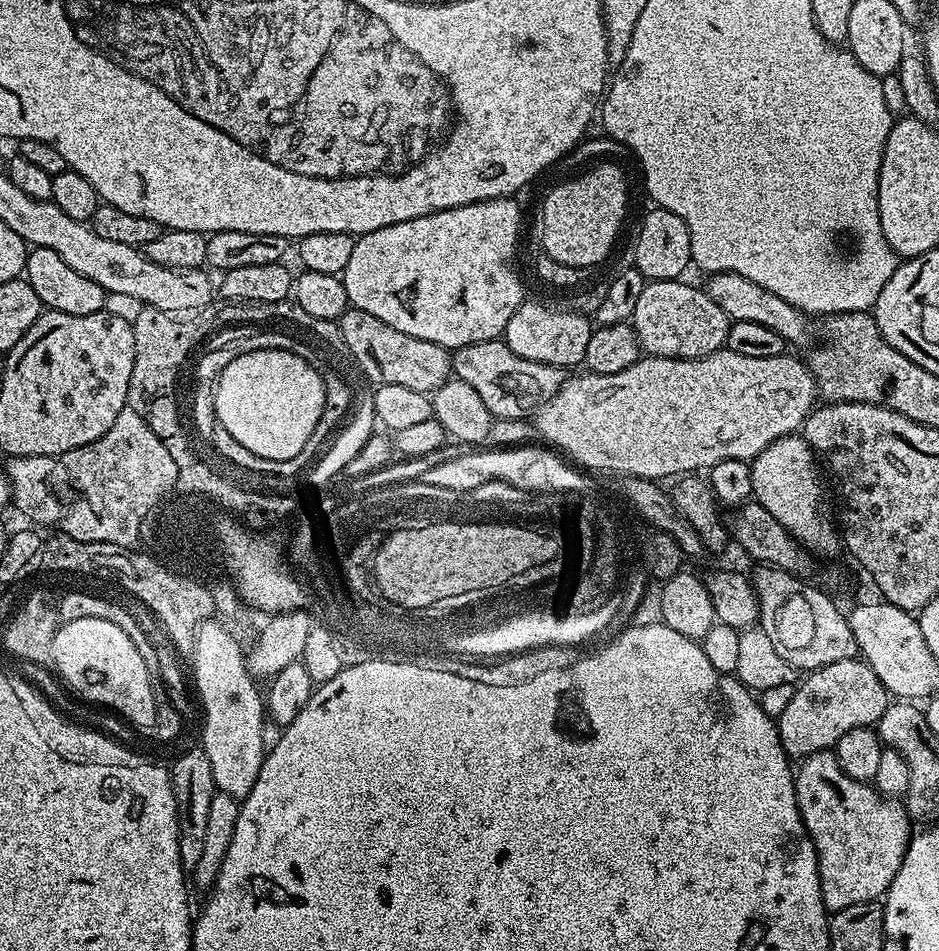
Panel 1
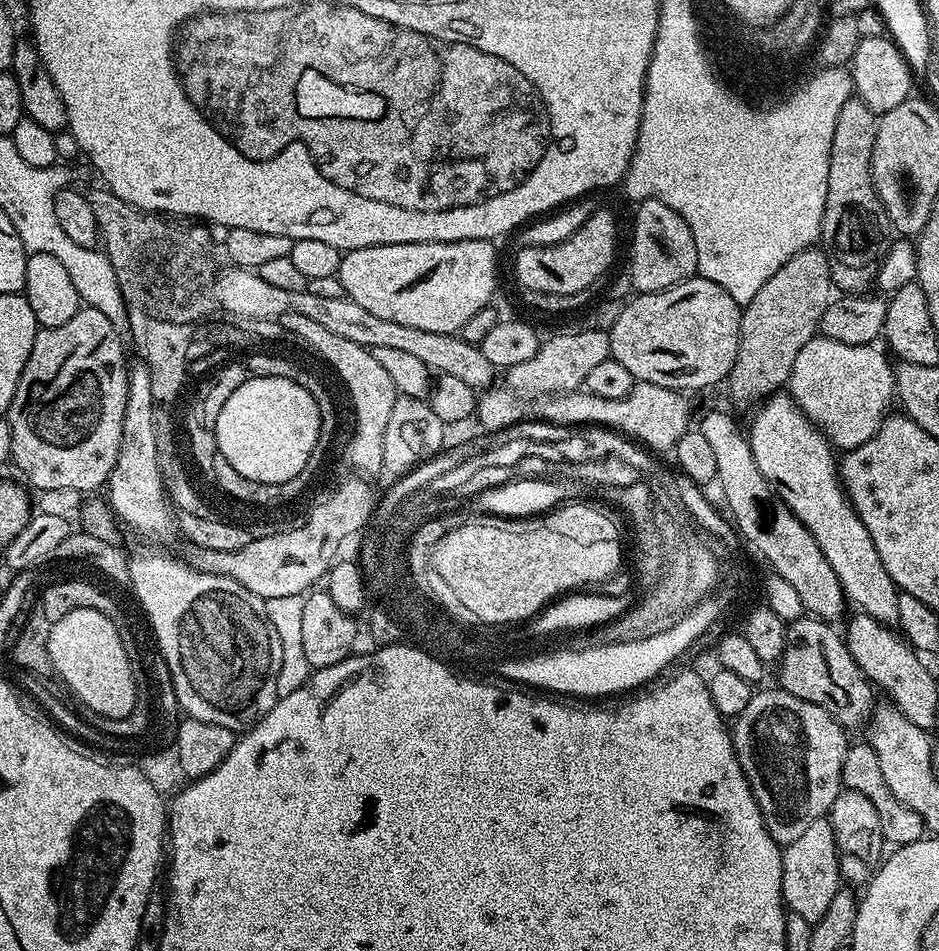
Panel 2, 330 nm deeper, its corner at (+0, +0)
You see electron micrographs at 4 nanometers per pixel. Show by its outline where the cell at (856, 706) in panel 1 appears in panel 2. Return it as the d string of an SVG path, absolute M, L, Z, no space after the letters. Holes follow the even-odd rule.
M773 686L750 698L750 706L735 717L730 731L736 757L774 843L787 846L810 822L827 817L842 790L842 762L850 737L822 706Z

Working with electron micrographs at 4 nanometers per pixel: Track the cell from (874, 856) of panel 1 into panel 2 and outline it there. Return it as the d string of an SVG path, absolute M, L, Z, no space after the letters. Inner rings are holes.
M828 819L810 822L808 829L794 842L783 849L782 858L782 894L788 912L798 914L798 918L806 918L808 924L816 924L826 909L834 894L842 887L840 863L834 842L834 830Z

